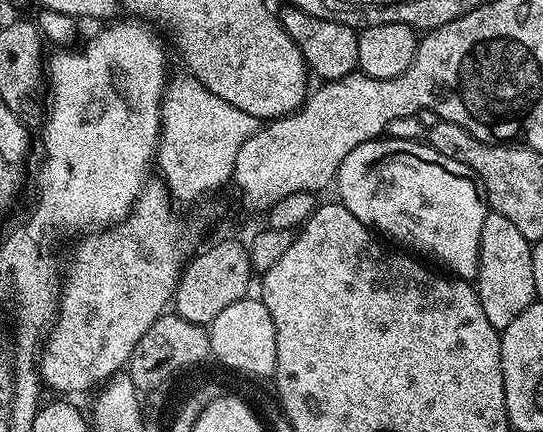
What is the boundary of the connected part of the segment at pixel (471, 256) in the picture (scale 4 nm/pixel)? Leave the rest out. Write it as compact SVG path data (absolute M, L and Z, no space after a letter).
M380 137L357 145L357 149L353 149L353 153L341 161L337 176L338 187L338 202L343 203L345 209L357 217L357 221L374 229L380 236L388 235L408 252L420 256L432 255L441 266L448 267L443 269L452 276L468 281L478 276L481 225L489 208L483 188L479 186L479 179L473 169L469 169L469 165L461 165L461 161L453 161L453 157L437 153L437 149L433 149L426 141Z

